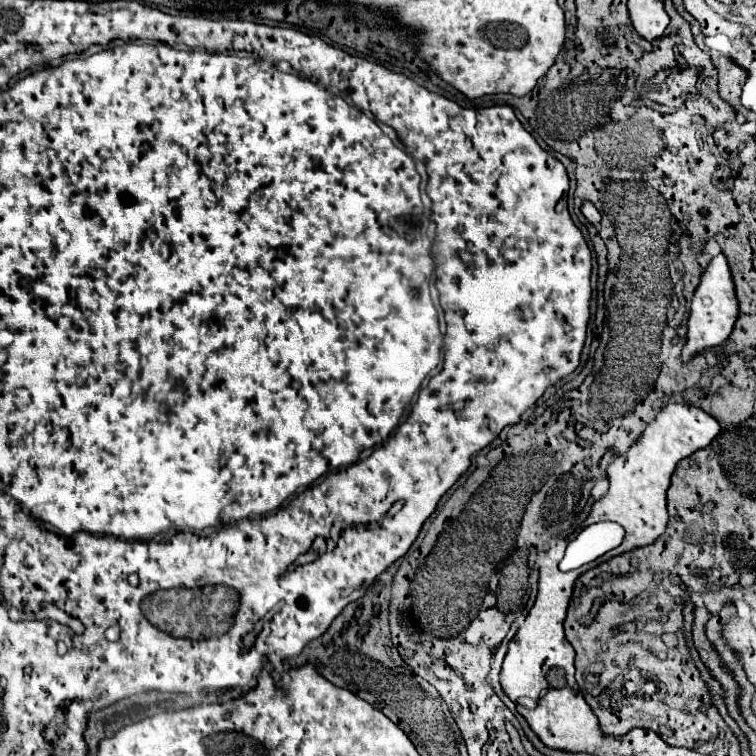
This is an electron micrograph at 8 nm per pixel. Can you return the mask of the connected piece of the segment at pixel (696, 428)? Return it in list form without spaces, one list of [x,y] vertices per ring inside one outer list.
[[[672,404],[658,414],[658,418],[642,432],[638,442],[622,456],[622,526],[626,526],[622,554],[648,546],[664,534],[668,524],[666,490],[674,466],[692,452],[706,448],[718,432],[720,424],[710,414],[688,404]]]

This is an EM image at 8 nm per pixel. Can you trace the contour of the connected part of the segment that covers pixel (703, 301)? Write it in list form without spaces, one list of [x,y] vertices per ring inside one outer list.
[[[720,254],[720,256],[712,258],[706,272],[702,274],[700,286],[694,292],[692,306],[690,306],[690,318],[688,318],[688,342],[682,350],[682,360],[690,362],[692,356],[700,354],[702,350],[726,342],[734,328],[736,318],[738,318],[738,302],[734,298],[734,282],[730,276],[728,262],[726,262],[724,254]]]

